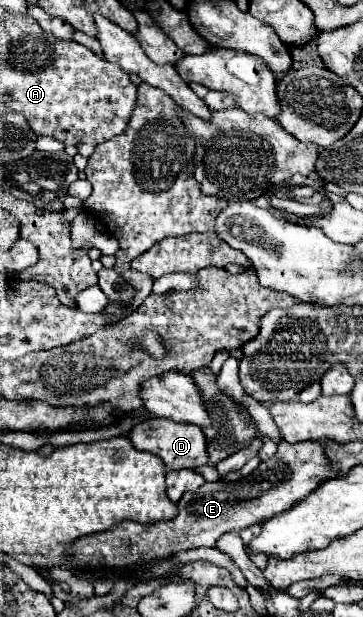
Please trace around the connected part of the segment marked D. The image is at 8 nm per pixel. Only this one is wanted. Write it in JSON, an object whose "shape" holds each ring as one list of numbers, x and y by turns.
{"shape":[[152,417,148,421,142,421,138,425,134,425,134,429,130,431,128,439,132,441,132,445,138,451,148,451,158,455,168,467,172,469,194,469,198,465,206,465,208,461,208,453,206,453,206,441,204,441,204,433,198,425,190,425,190,423,174,423,170,419,158,419]]}

